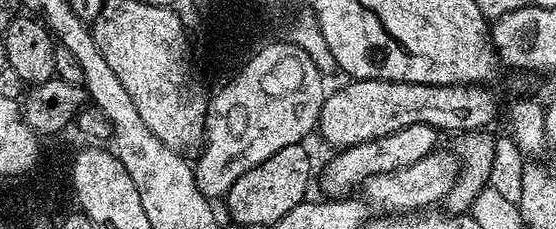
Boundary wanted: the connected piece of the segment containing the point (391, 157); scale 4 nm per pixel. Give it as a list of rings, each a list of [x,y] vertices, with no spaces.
[[[414,124],[408,125],[406,128],[400,128],[396,132],[392,132],[389,135],[382,136],[380,139],[370,140],[368,143],[355,144],[352,147],[346,147],[335,152],[336,156],[329,161],[324,167],[324,172],[319,172],[318,175],[318,187],[325,191],[325,196],[328,197],[344,197],[349,194],[348,191],[351,187],[359,188],[363,184],[365,179],[374,177],[375,175],[381,175],[387,171],[397,171],[399,167],[408,167],[414,161],[418,161],[422,157],[433,154],[434,148],[432,147],[436,143],[436,136],[438,131],[436,128],[431,127],[428,124]]]

